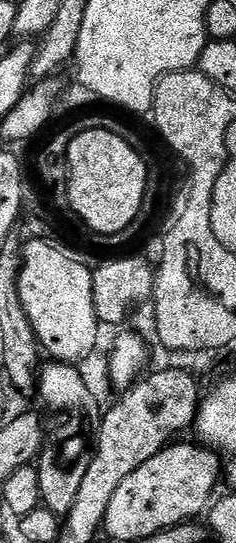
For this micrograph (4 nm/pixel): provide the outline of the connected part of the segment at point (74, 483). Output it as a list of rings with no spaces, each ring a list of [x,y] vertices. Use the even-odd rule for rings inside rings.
[[[60,360],[45,363],[40,369],[38,397],[50,411],[61,416],[60,425],[53,432],[51,429],[50,438],[45,439],[44,449],[38,457],[38,487],[42,490],[40,502],[61,518],[70,514],[74,502],[78,500],[78,490],[92,461],[94,441],[102,419],[102,407],[88,389],[80,370],[77,365],[64,364]]]

